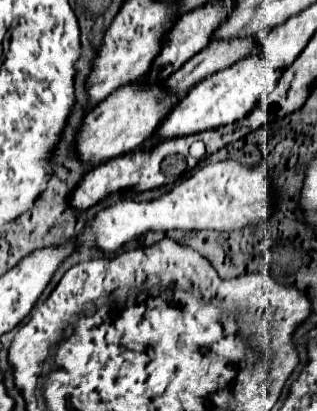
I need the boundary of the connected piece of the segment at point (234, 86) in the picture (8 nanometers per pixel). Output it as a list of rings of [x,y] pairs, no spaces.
[[[250,55],[250,57],[242,59],[240,63],[234,63],[232,67],[218,71],[216,75],[212,75],[212,79],[204,79],[204,83],[200,83],[200,87],[194,87],[192,91],[188,91],[174,105],[174,109],[164,117],[164,121],[154,131],[150,143],[160,143],[166,139],[194,135],[194,133],[216,129],[216,127],[242,119],[244,115],[248,115],[254,109],[254,105],[264,89],[270,89],[270,91],[274,89],[280,75],[282,75],[282,71],[268,67],[268,63],[264,63],[264,59],[260,55]]]

